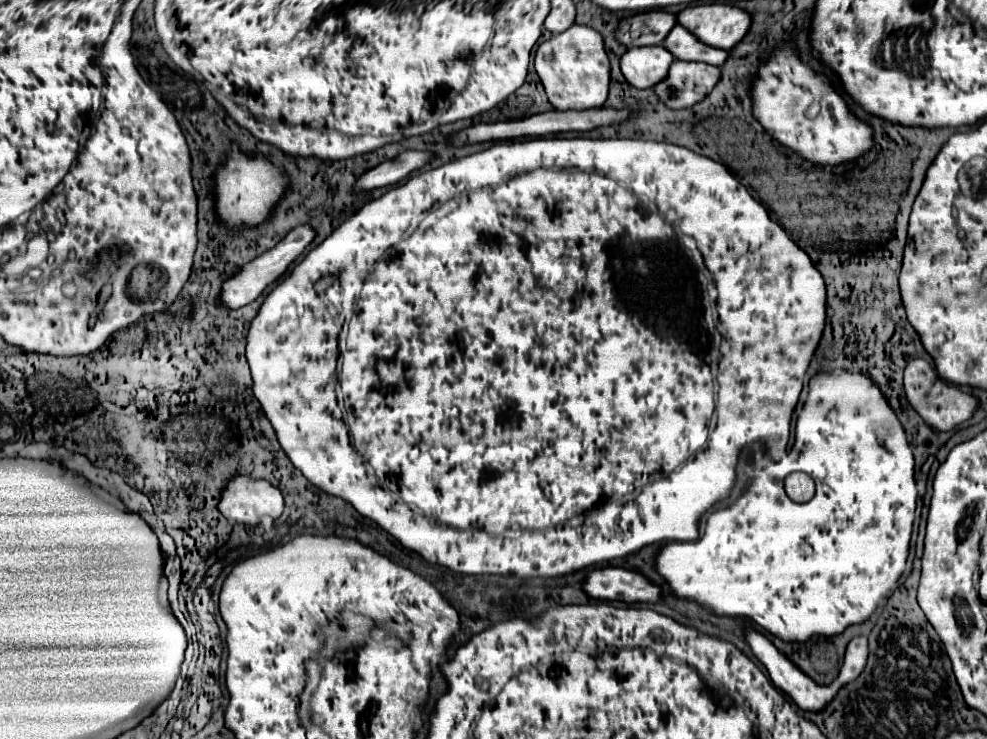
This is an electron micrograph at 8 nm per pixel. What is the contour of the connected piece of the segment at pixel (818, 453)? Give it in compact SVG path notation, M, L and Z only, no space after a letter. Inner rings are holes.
M843 371L841 375L815 373L809 379L809 395L807 395L807 401L803 405L803 413L797 419L797 429L795 431L797 431L795 433L795 443L793 443L791 451L781 461L773 461L773 459L767 459L767 457L757 461L757 465L753 465L755 475L753 475L753 481L747 487L747 491L733 505L729 505L725 509L717 509L709 515L705 533L703 533L703 537L699 537L699 541L667 543L659 551L659 555L655 557L655 569L665 579L665 583L669 585L671 595L677 597L677 599L695 601L695 603L699 603L701 607L709 609L711 613L715 613L719 617L753 621L755 625L759 625L761 629L765 629L767 633L783 639L783 641L807 643L813 637L829 639L829 637L841 635L847 627L869 621L869 617L877 609L879 601L889 597L899 587L899 579L907 569L909 543L911 543L911 531L913 531L913 519L915 519L915 503L917 503L917 485L915 485L915 477L913 477L915 475L915 461L913 461L913 453L911 453L907 435L905 435L903 427L899 425L899 421L895 417L895 411L887 403L881 389L871 381L871 377L867 377L863 373L855 373L855 371ZM885 421L893 423L893 431L885 439L879 439L881 429L877 429L877 425L881 425ZM793 471L803 471L803 473L813 477L817 493L811 501L793 503L787 497L787 493L783 491L783 479L787 477L787 473L793 473Z

